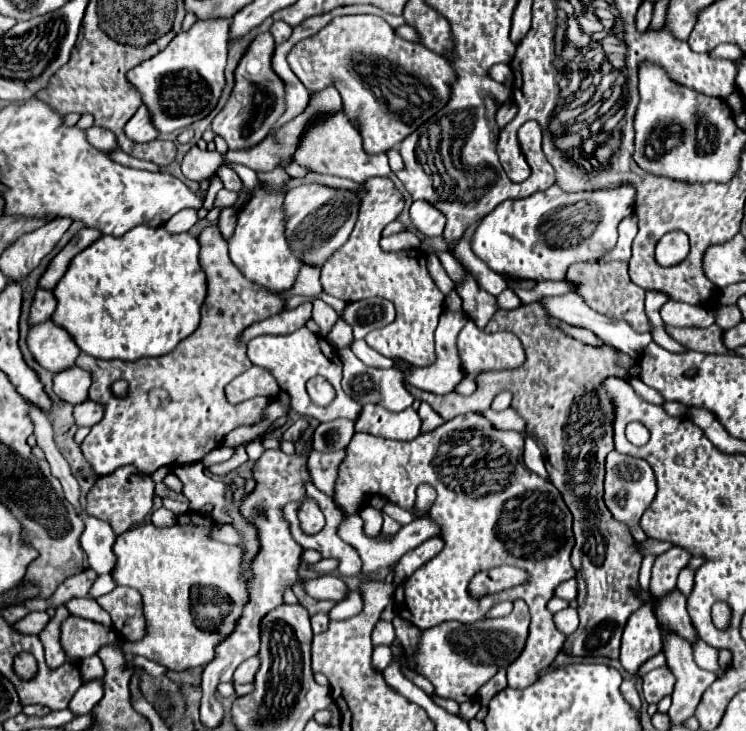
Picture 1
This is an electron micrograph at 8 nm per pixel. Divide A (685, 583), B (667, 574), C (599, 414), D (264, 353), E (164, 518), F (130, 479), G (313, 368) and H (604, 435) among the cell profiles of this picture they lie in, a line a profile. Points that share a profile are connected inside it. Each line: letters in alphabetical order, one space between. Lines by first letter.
A
B
C H
D G
E
F

